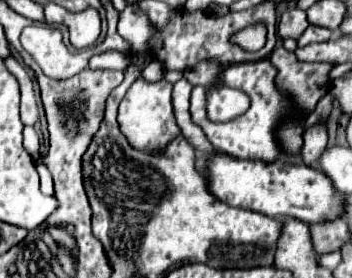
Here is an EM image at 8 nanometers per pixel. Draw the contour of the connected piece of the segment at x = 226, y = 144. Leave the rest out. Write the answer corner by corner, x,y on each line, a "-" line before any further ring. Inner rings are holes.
260,59
260,61
254,61
254,63
236,63
236,65
230,65
224,73
222,73
222,85
226,87
232,87
232,89
240,89
244,91
248,97
250,97
250,109
238,119
238,121
230,121
230,123
216,123
216,121
210,121
204,107
206,107
206,93
208,89
198,85
192,89
192,97
190,97
190,115
192,115
192,121
202,127
202,131
206,133
208,141
232,155
232,157
240,157
240,159
262,159
262,161
274,161
276,157
280,157
280,149
278,149
278,143
276,143
276,137
274,137
274,127
280,123
280,119
288,113
290,109
290,103
288,103
288,97
282,95
276,85
274,85
274,77
276,77
276,69
272,67
272,63
268,59

